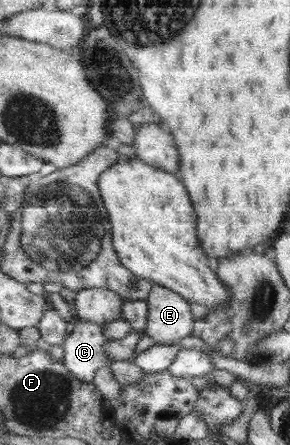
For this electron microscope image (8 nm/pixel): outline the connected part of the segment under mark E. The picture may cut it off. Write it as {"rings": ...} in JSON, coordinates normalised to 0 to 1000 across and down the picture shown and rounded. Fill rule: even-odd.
{"rings":[[[534,638],[503,676],[514,681],[503,744],[538,773],[621,775],[624,762],[666,753],[676,719],[659,681],[610,654]]]}

